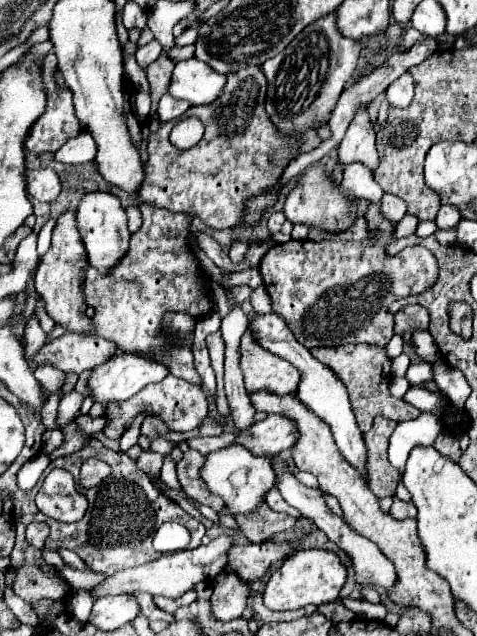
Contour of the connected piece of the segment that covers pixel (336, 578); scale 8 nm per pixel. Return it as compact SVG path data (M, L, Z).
M312 548L296 552L276 568L264 590L264 606L270 610L296 610L308 604L320 606L326 602L338 602L340 590L346 584L346 566L332 550Z

